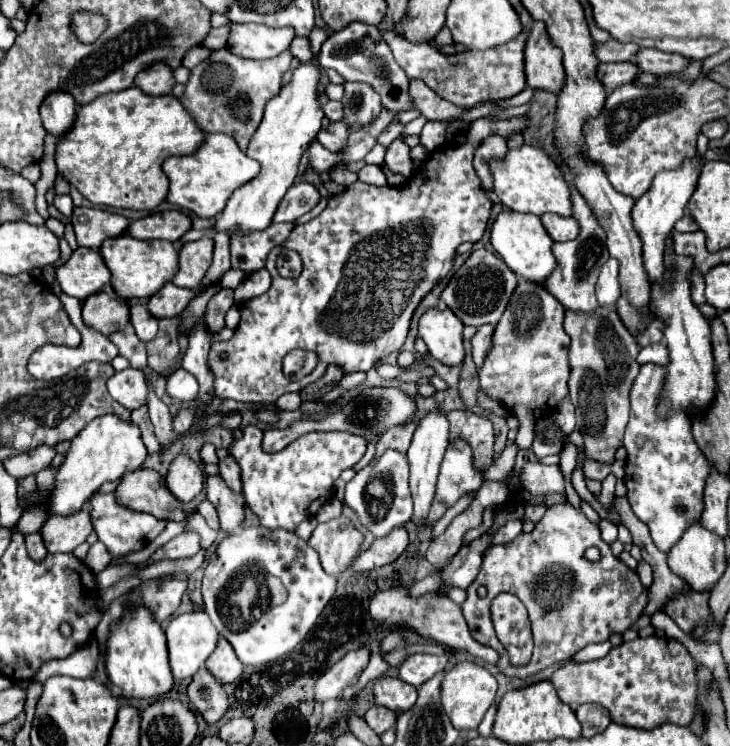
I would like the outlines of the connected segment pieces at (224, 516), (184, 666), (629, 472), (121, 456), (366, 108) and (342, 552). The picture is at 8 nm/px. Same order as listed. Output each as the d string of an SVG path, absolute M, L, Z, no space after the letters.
M208 476L206 478L206 498L218 510L220 528L226 534L232 534L236 528L240 528L244 520L242 494L234 494L220 476Z
M206 612L178 614L168 628L168 654L174 680L190 680L214 652L220 634Z
M640 366L640 374L630 390L630 422L624 434L624 448L628 452L624 468L626 496L634 514L648 526L656 548L662 552L668 550L692 522L700 520L704 510L704 480L710 472L710 462L700 454L692 438L690 416L684 410L674 410L668 418L656 414L660 392L664 390L664 372L664 366Z
M114 414L100 416L92 420L72 442L70 450L64 456L64 462L58 466L56 472L56 482L52 490L42 494L40 490L34 490L26 496L26 506L32 506L40 500L44 500L48 514L60 514L60 516L70 516L94 496L94 492L108 480L118 480L128 472L134 472L142 466L146 458L146 450L140 438L140 428L134 426L132 422L126 424Z
M344 82L344 96L340 100L344 108L344 122L350 132L356 132L368 126L382 110L380 94L372 90L368 84L360 82Z
M346 516L318 524L308 540L308 544L312 544L320 554L322 568L334 576L348 570L348 566L360 552L362 542L364 534Z

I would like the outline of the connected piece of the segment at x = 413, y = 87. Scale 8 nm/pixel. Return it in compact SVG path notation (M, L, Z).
M410 80L410 96L412 96L414 104L416 104L416 110L420 110L428 120L458 118L466 110L442 100L436 92L432 92L424 84L424 80Z

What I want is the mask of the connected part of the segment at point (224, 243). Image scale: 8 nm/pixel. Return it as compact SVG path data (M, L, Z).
M216 232L212 240L214 240L214 260L200 288L208 286L210 282L216 282L224 272L230 270L230 236Z

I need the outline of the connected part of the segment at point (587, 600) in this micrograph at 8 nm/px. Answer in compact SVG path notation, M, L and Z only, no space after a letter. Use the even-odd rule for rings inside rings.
M570 502L548 506L544 518L530 534L522 532L508 544L488 548L482 556L480 572L466 592L468 596L462 604L462 614L472 638L498 650L498 670L510 678L528 678L542 668L568 660L592 642L606 642L610 634L624 634L640 618L650 594L636 570L620 562L600 538L598 524L590 522L584 512ZM588 546L602 548L602 558L598 562L588 562L584 558ZM482 584L488 590L484 598L478 596ZM500 592L518 596L522 604L526 604L532 622L534 654L524 666L510 664L508 652L494 632L490 604Z

